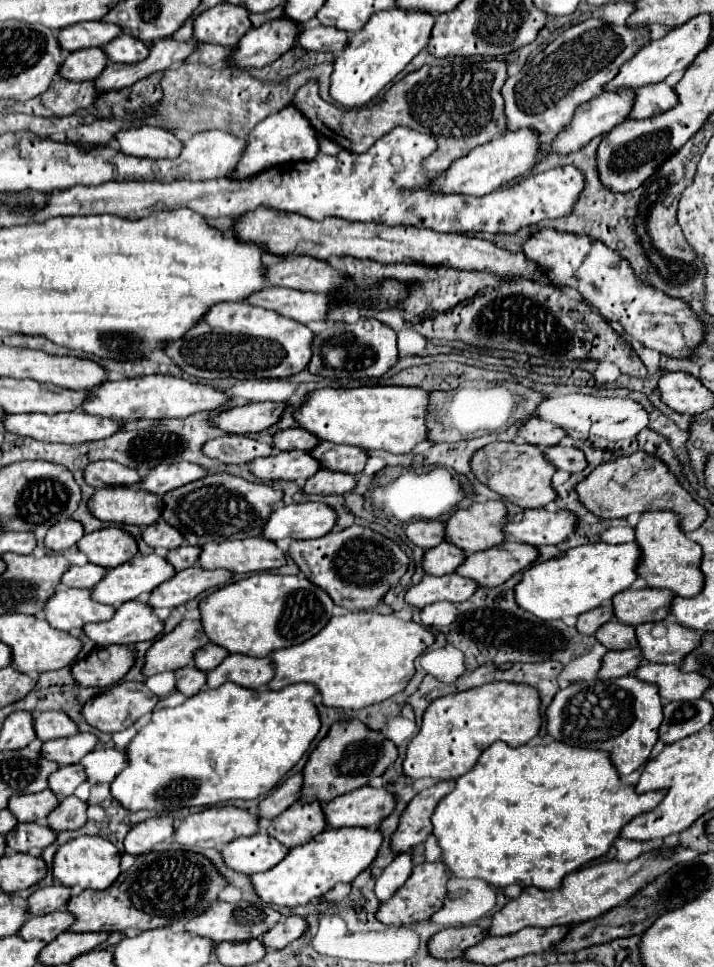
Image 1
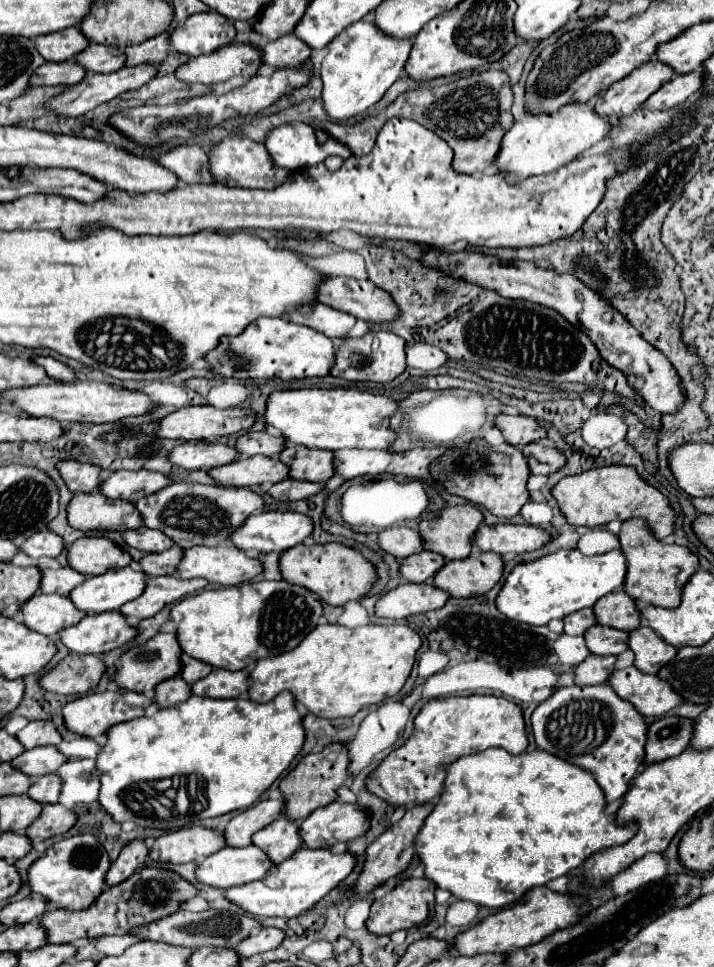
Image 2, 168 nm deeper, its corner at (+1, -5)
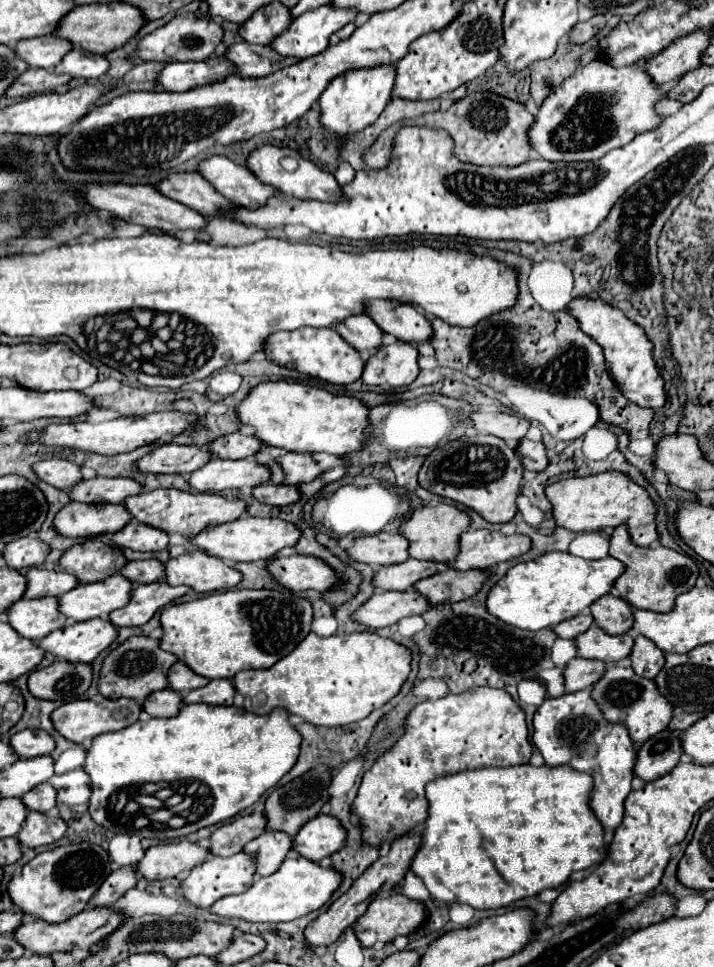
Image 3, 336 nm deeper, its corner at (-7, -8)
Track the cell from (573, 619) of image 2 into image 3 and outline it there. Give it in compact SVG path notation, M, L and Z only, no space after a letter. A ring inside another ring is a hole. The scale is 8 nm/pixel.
M582 613L582 615L576 615L572 619L566 619L566 621L558 623L554 627L554 631L562 639L576 639L580 633L588 631L592 627L592 623L594 623L594 619L590 617L590 613Z

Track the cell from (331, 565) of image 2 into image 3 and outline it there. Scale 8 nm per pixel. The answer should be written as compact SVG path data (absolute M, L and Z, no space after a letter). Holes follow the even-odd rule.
M294 553L290 557L276 557L268 563L268 571L280 585L296 593L308 589L326 593L340 583L338 573L314 555Z

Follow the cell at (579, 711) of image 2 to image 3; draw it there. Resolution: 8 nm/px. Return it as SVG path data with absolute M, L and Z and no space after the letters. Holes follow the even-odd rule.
M582 689L576 693L566 693L556 699L546 699L540 705L534 715L534 737L532 739L534 739L534 745L538 747L538 751L544 755L546 765L570 765L576 771L592 775L594 793L592 793L590 805L592 805L598 821L604 825L604 829L616 829L622 821L624 799L632 791L632 777L634 777L634 765L636 765L636 753L638 753L628 729L624 729L624 725L612 725L610 721L606 721L604 713L600 713L596 701L592 701L592 691Z

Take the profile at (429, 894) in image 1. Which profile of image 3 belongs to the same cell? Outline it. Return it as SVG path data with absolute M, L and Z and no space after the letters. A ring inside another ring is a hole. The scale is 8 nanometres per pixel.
M394 893L386 899L374 899L368 911L356 921L354 933L362 947L372 947L376 941L390 943L398 935L412 935L426 921L426 907L422 901Z

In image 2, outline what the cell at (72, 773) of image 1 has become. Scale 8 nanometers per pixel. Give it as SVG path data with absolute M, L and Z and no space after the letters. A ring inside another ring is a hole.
M46 774L44 778L32 780L28 796L38 804L54 804L60 796L60 778L56 778L56 774Z

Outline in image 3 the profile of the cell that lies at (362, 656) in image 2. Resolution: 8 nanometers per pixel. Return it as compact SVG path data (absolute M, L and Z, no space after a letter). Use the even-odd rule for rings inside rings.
M370 631L364 633L342 633L320 637L310 633L288 657L282 657L276 665L268 669L252 669L236 675L236 689L244 695L244 709L268 715L274 707L284 707L286 711L300 715L304 721L312 725L326 725L326 727L340 727L354 721L364 719L370 711L382 707L392 697L398 695L402 683L410 675L412 651L390 637L382 637Z

